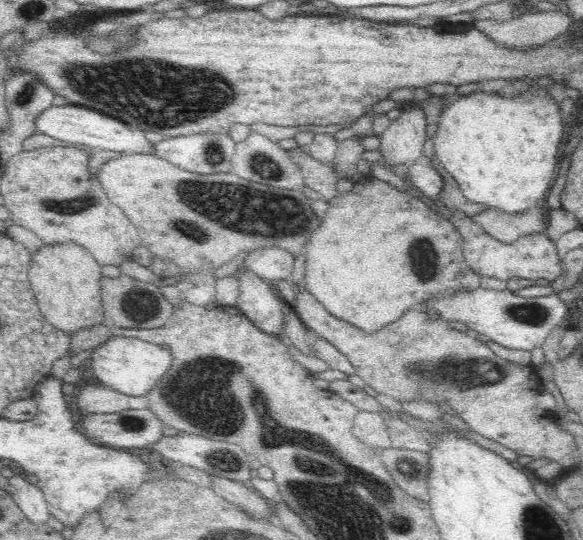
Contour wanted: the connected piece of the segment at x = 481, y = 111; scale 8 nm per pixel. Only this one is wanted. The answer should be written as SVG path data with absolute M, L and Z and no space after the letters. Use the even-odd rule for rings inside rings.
M543 88L527 90L515 99L472 92L436 118L435 157L457 182L463 198L484 209L523 214L538 206L550 190L561 153L563 119L559 105Z

